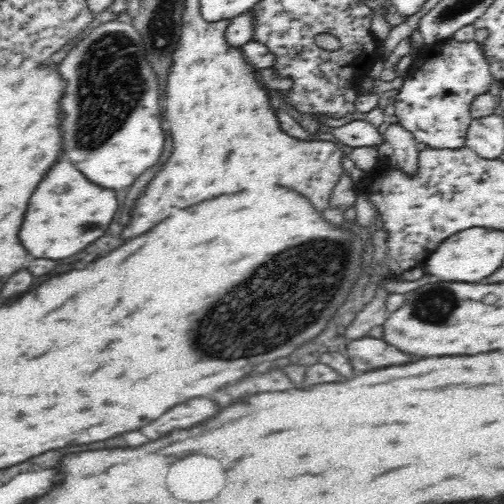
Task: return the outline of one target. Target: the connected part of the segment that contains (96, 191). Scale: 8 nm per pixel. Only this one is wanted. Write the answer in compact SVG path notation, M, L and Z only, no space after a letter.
M58 162L38 186L38 192L34 192L20 238L36 258L68 258L96 242L96 238L102 238L108 232L116 212L118 198L114 190L90 182L70 162Z

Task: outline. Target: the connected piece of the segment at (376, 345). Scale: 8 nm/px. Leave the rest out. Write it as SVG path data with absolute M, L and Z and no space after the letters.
M372 336L353 339L347 345L346 353L356 370L376 370L416 360L414 354L402 352L400 348L394 348L386 340L378 340Z

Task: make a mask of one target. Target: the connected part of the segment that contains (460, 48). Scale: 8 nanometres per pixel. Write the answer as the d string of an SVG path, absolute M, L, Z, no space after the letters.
M453 38L441 42L424 44L418 52L413 55L413 68L410 75L404 79L402 88L394 97L395 113L399 125L404 127L416 142L424 142L433 149L464 148L467 146L466 130L472 120L470 105L475 96L490 90L493 74L487 55L486 45L481 40L470 40L465 42L456 41Z

